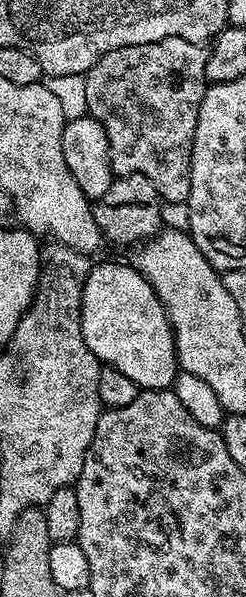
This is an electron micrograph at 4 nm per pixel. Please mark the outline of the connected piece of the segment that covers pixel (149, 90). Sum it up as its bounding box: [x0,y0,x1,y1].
[85,38,208,205]

